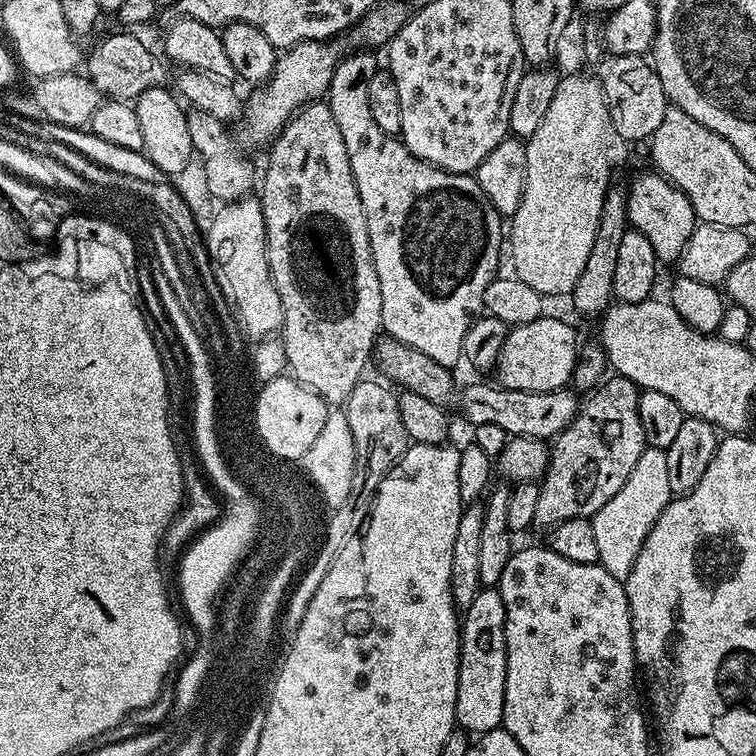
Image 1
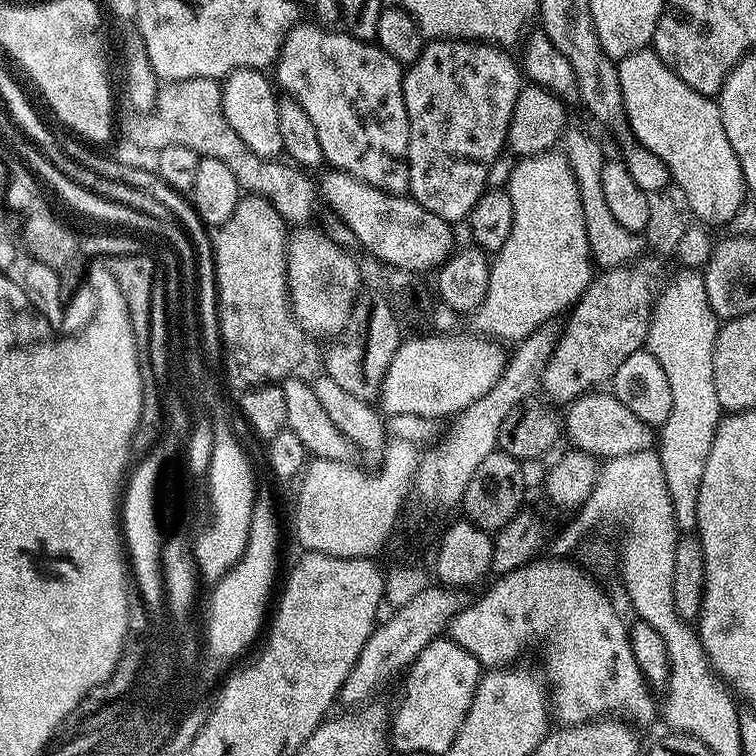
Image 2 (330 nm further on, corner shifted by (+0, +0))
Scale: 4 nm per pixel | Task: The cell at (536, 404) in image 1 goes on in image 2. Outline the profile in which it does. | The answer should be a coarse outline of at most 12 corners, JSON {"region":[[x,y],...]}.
{"region":[[608,390],[573,400],[562,428],[597,458],[653,450],[657,429]]}

